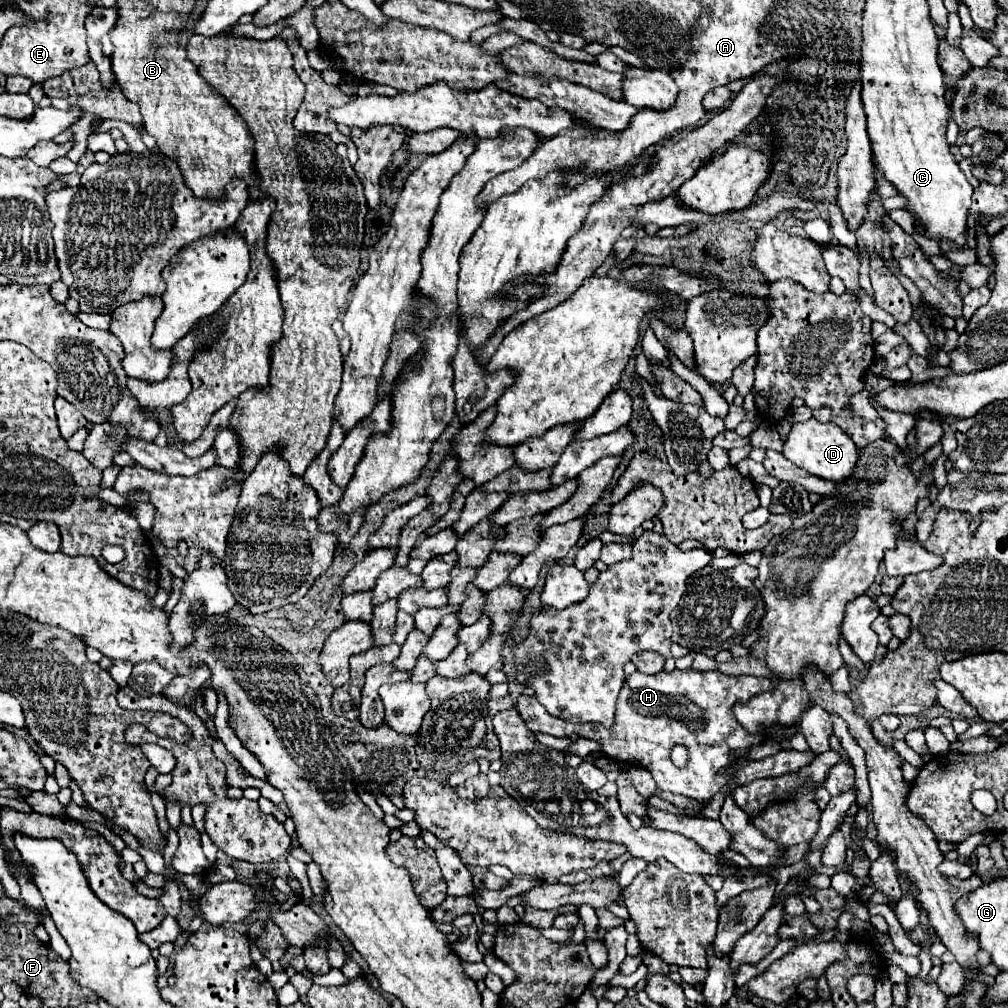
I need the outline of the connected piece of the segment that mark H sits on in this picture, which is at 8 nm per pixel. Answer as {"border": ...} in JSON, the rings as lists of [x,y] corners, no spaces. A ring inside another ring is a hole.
{"border":[[[676,668],[674,672],[662,672],[654,676],[634,672],[624,682],[618,700],[616,724],[610,730],[598,724],[574,726],[562,722],[560,718],[546,714],[546,708],[542,708],[542,704],[532,696],[520,696],[516,704],[518,710],[522,710],[524,722],[532,732],[550,734],[556,738],[580,732],[582,736],[600,742],[602,752],[608,754],[612,760],[648,768],[660,790],[668,790],[674,794],[694,798],[698,802],[706,802],[714,794],[718,794],[718,790],[728,782],[718,780],[716,774],[722,768],[730,768],[734,764],[730,754],[734,752],[738,758],[748,758],[750,748],[760,746],[764,742],[762,734],[750,734],[742,730],[740,722],[732,712],[734,704],[746,702],[752,696],[768,690],[774,690],[774,682],[768,678],[728,676],[720,670],[698,672],[694,668]],[[676,744],[690,748],[690,758],[684,768],[676,768],[670,760],[670,750]]]}

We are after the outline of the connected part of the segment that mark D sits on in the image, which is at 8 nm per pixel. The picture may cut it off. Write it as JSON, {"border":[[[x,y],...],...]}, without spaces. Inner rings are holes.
{"border":[[[808,420],[802,424],[794,424],[786,442],[784,442],[784,456],[794,462],[796,466],[804,468],[806,472],[830,480],[830,482],[844,482],[854,474],[858,462],[858,448],[854,440],[836,424],[818,424],[818,420]]]}

